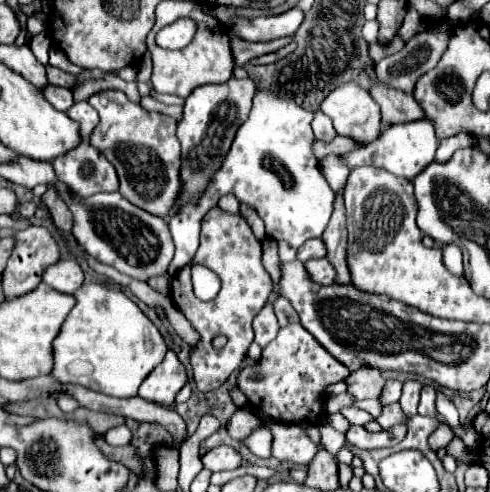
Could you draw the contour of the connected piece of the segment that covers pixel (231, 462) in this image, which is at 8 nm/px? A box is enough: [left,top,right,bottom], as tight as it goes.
[201,446,241,472]

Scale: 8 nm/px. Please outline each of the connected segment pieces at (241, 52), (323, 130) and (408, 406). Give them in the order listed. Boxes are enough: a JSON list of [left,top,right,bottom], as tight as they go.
[[231,38,293,66],[313,110,337,142],[399,380,421,416]]

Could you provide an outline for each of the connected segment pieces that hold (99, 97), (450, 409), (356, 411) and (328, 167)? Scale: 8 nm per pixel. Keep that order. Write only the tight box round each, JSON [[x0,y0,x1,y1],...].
[[89,90,183,216],[437,390,459,426],[340,406,373,425],[321,154,349,194]]

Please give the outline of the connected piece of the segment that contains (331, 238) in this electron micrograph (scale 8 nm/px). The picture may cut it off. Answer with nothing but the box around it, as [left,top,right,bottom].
[321,196,351,284]

